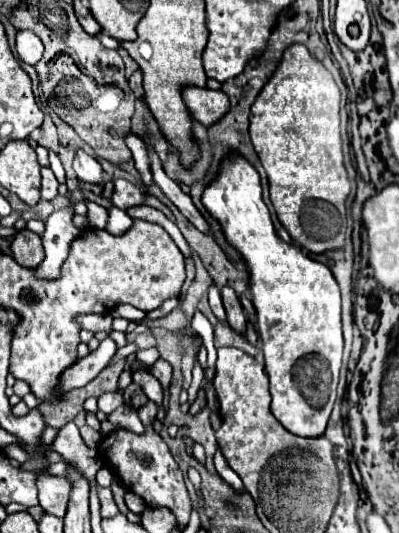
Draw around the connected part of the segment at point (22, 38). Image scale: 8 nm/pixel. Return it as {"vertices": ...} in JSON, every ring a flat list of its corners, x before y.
{"vertices":[[19,31,17,33,17,53,25,63,35,65,43,57,43,43,35,33]]}

